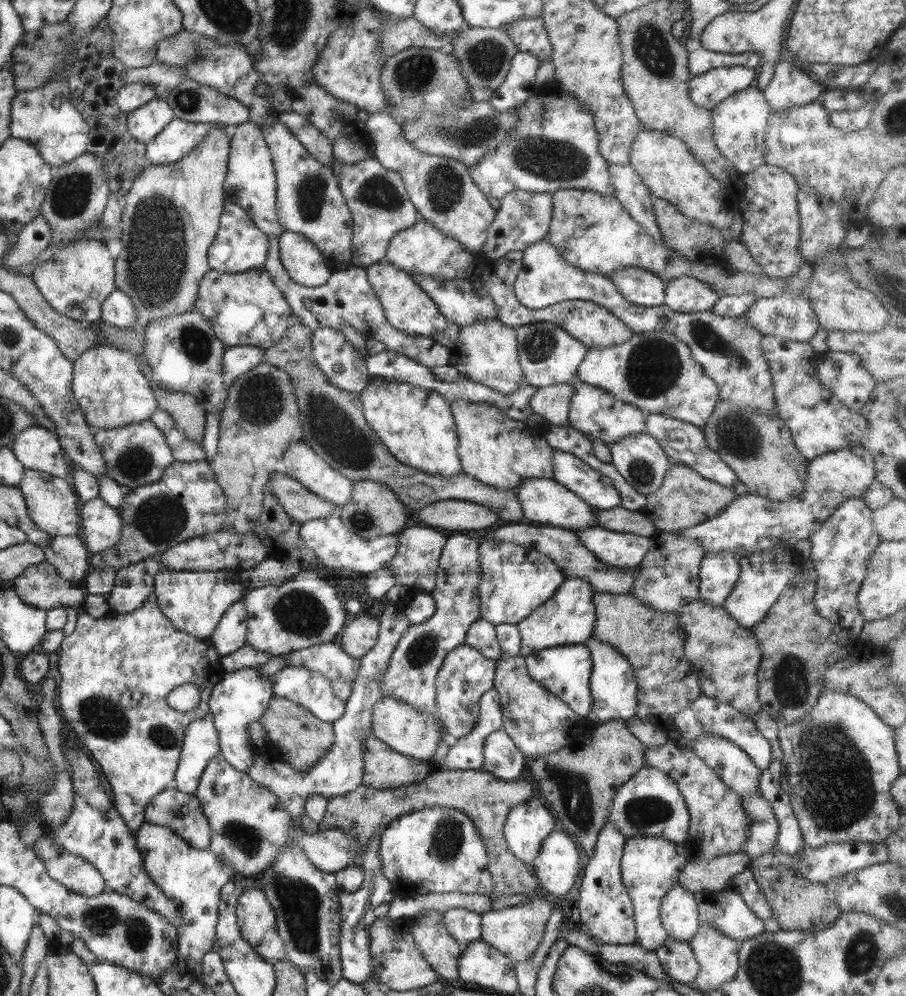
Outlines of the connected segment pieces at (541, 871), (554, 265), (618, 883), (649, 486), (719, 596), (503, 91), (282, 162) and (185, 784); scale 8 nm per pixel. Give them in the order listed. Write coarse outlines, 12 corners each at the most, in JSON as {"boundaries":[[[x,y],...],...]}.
{"boundaries":[[[557,827],[531,869],[548,894],[568,894],[577,844]],[[549,240],[523,251],[515,296],[570,300],[685,342],[719,396],[779,415],[764,335],[746,316],[627,302]],[[600,830],[576,922],[601,945],[635,944],[624,835]],[[647,432],[608,446],[611,463],[646,497],[673,465]],[[731,552],[706,554],[700,598],[723,606],[740,578]],[[518,51],[504,83],[488,100],[494,110],[521,107],[540,90],[539,58]],[[271,114],[260,128],[283,230],[332,273],[350,268],[353,220],[332,169]],[[210,713],[189,724],[174,788],[195,795],[220,752]]]}

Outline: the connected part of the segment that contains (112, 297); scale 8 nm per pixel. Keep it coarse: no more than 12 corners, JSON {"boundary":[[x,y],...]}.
{"boundary":[[122,290],[102,304],[102,322],[130,329],[136,309]]}

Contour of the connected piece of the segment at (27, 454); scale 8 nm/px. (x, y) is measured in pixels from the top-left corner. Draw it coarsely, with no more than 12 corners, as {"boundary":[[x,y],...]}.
{"boundary":[[30,427],[13,442],[26,469],[68,478],[57,435]]}

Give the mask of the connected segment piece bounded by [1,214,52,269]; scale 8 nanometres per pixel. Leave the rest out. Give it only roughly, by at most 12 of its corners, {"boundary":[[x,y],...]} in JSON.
{"boundary":[[39,214],[17,233],[1,264],[32,264],[49,247],[51,228]]}

